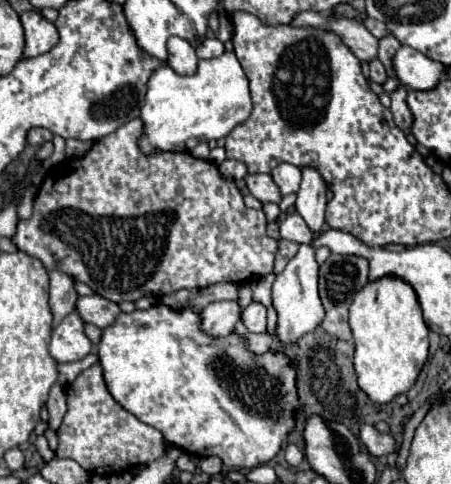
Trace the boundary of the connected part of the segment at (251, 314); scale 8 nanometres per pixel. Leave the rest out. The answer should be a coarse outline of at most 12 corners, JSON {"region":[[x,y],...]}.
{"region":[[250,302],[242,322],[250,332],[266,330],[266,308]]}

